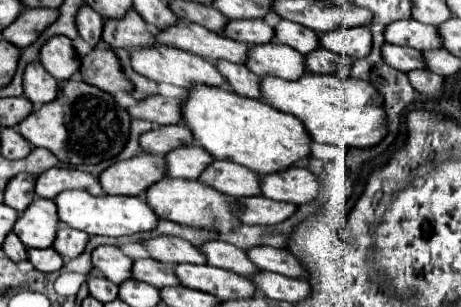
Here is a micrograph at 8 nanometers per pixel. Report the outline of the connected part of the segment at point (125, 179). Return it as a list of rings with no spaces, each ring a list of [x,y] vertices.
[[[140,154],[128,160],[112,160],[112,164],[98,174],[98,182],[106,194],[122,196],[142,196],[148,186],[158,182],[164,176],[164,162],[158,154]]]

